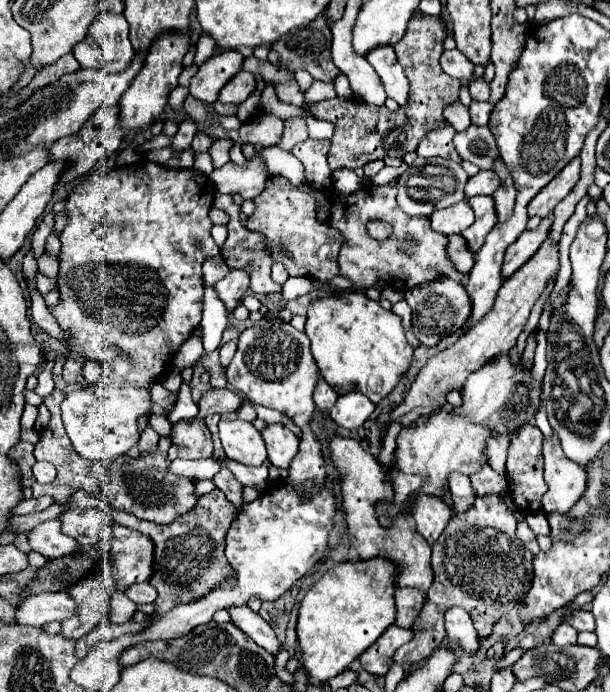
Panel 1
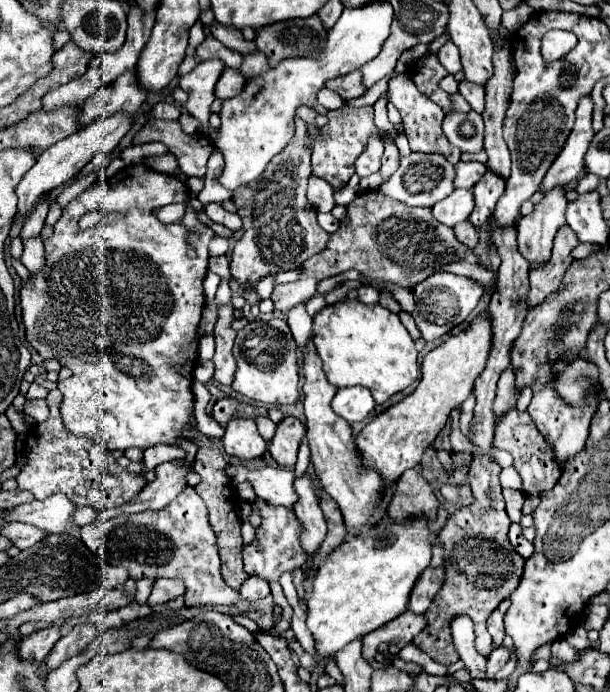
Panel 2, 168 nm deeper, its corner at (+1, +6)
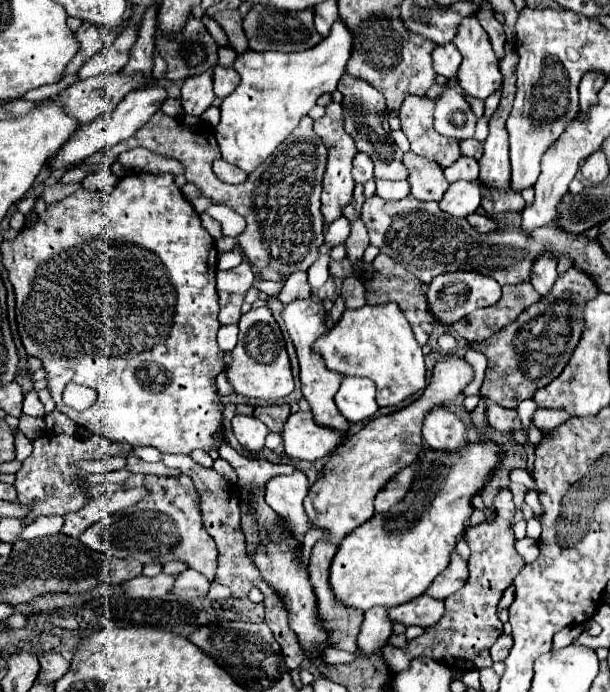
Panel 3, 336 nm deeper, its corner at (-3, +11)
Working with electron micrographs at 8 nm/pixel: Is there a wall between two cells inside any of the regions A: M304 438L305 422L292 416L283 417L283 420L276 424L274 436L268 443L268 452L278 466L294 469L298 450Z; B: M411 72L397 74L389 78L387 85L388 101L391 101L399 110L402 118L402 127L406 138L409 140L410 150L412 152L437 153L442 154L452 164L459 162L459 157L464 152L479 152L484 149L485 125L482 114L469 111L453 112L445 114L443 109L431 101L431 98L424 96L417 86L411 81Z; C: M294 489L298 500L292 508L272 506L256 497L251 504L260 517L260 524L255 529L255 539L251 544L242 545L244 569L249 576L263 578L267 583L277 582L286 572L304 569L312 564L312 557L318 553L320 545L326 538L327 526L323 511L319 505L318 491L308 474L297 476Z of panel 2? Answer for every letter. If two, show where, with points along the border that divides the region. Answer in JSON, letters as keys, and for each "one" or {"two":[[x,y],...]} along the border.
{"A":"one","B":{"two":[[446,114],[442,119],[442,132],[461,153]]},"C":{"two":[[292,506],[296,517],[302,525],[300,543],[307,555],[307,566]]}}

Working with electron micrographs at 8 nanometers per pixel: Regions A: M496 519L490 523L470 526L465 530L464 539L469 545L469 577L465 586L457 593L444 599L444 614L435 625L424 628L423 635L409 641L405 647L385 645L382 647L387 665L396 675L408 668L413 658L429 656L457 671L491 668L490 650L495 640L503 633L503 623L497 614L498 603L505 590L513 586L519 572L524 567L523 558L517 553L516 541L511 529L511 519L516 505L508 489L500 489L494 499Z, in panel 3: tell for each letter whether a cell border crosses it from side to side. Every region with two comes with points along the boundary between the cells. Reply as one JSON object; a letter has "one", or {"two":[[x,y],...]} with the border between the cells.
{"A":"one"}

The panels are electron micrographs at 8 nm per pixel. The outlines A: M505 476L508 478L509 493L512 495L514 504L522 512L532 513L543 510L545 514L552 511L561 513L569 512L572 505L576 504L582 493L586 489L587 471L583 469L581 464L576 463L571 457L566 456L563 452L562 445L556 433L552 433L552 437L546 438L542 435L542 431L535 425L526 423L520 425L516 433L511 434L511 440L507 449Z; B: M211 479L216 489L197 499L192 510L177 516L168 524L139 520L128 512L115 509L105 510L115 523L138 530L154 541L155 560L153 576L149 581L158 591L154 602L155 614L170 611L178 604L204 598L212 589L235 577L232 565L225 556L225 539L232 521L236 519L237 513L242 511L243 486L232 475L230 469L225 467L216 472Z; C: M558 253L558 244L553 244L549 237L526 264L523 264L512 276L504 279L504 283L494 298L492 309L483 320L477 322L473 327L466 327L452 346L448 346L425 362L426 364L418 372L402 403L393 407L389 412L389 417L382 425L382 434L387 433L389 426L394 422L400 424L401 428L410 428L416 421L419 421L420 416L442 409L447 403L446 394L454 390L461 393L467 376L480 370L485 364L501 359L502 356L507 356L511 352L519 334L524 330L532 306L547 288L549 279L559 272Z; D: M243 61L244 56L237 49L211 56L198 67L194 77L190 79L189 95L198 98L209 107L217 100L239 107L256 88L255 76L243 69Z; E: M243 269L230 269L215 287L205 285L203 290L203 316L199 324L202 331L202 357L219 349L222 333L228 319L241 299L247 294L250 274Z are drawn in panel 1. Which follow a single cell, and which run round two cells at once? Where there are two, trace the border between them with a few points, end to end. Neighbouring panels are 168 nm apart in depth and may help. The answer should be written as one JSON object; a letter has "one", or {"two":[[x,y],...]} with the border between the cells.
{"A":{"two":[[545,437],[540,445],[543,480],[547,486],[541,498],[542,509]]},"B":{"two":[[216,489],[225,496],[237,512]]},"C":"one","D":{"two":[[243,69],[240,69],[219,90],[218,99]]},"E":{"two":[[215,287],[217,295],[223,301],[226,312],[231,316]]}}

